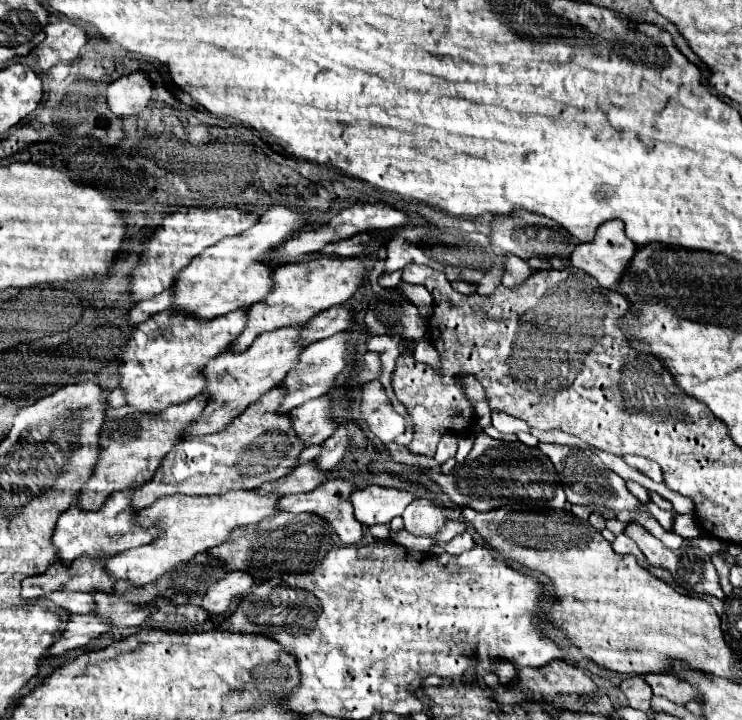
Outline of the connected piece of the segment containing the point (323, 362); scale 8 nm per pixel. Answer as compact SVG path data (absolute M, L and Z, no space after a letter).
M342 331L342 333L336 333L328 339L316 341L302 349L302 353L298 357L298 365L294 369L290 369L284 377L284 381L280 383L280 385L284 385L284 389L288 389L284 401L280 403L280 413L288 413L290 409L294 409L310 399L322 397L322 393L330 391L334 387L334 379L344 371L344 355L346 355L346 339L348 337L350 337L350 333Z

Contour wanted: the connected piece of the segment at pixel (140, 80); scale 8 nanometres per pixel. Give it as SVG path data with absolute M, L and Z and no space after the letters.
M142 71L124 75L110 83L106 103L108 109L118 117L138 115L142 109L148 107L154 95L154 83Z

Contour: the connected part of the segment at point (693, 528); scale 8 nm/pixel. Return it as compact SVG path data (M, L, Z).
M676 515L674 531L684 539L692 539L692 537L700 535L700 527L696 525L694 515Z

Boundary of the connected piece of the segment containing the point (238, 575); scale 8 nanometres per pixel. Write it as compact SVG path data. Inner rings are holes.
M246 571L226 573L222 581L208 587L208 591L202 597L202 609L210 615L226 613L232 601L248 595L254 589L254 585L258 585L258 581Z

